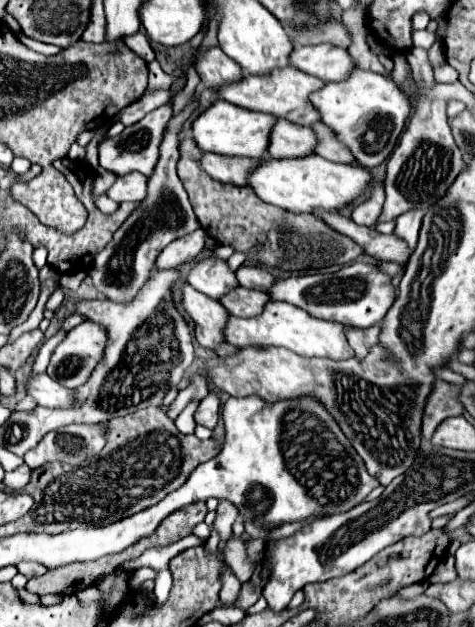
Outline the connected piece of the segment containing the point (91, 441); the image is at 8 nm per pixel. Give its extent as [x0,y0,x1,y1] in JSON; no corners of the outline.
[24,425,104,469]

